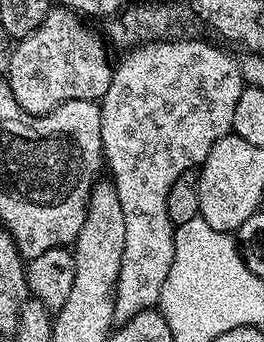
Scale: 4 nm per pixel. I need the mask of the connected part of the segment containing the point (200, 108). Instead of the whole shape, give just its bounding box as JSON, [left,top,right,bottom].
[99,38,245,322]

